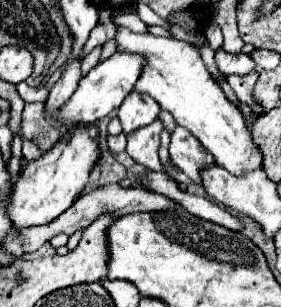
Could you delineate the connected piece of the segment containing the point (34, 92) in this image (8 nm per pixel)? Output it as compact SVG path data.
M62 64L60 68L58 68L58 72L54 72L52 76L50 76L50 80L42 86L42 88L30 88L26 82L20 82L16 85L18 94L22 96L22 100L24 102L44 102L46 98L48 98L48 92L50 92L50 88L58 82L58 78L64 74L64 70L66 70L66 66L68 64Z

